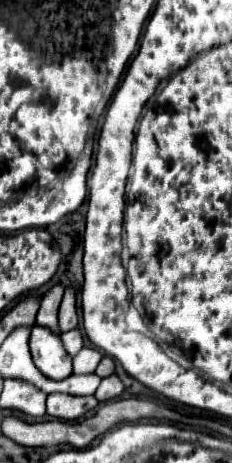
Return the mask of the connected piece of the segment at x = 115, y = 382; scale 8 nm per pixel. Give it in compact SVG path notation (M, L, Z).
M111 375L111 377L105 377L105 379L101 381L101 387L95 391L95 397L97 397L101 403L105 403L105 401L111 401L111 399L119 397L123 391L125 391L125 387L123 387L121 379L119 379L117 375Z

